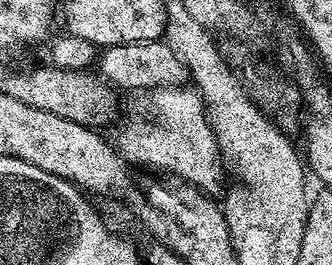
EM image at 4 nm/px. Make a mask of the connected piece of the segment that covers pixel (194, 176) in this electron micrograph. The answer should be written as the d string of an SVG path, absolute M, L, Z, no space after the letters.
M184 86L181 88L157 88L150 93L147 100L148 116L135 116L127 120L115 132L113 144L120 156L128 165L144 164L147 168L160 168L160 173L170 174L172 177L188 181L204 192L214 193L214 188L225 177L225 165L219 157L217 138L207 121L206 108L203 105L203 97L194 87Z

